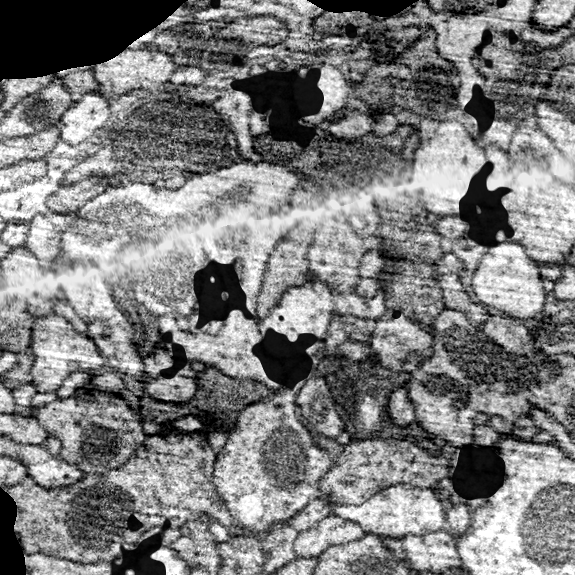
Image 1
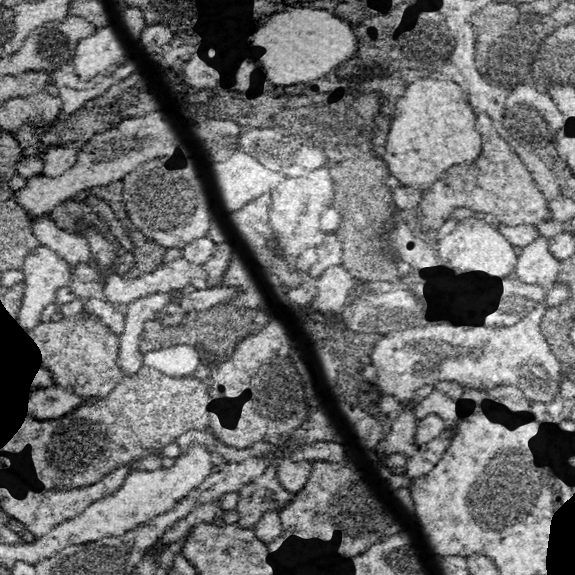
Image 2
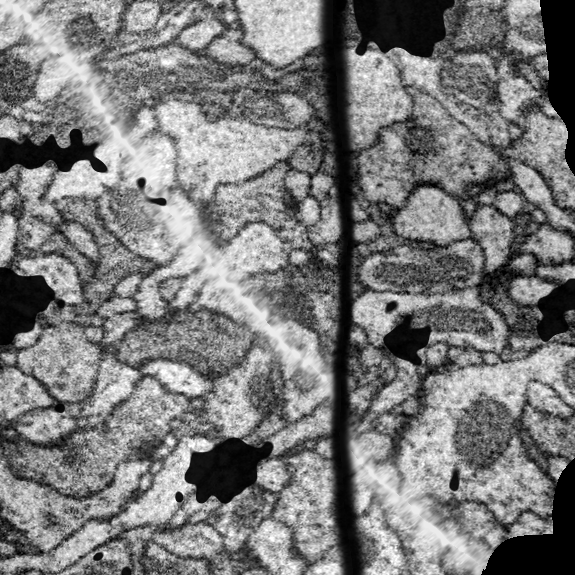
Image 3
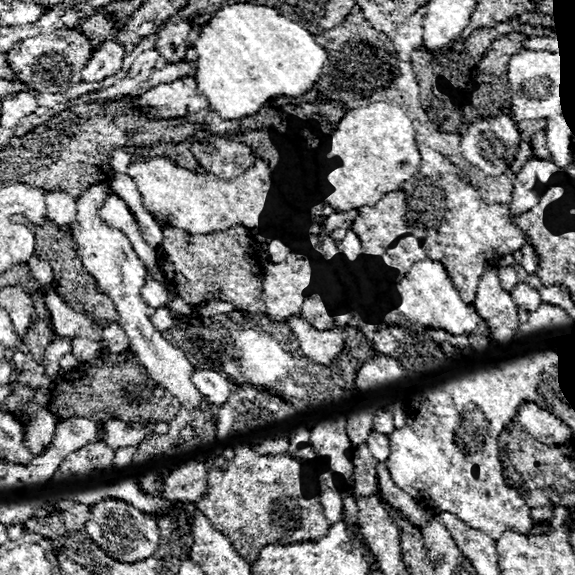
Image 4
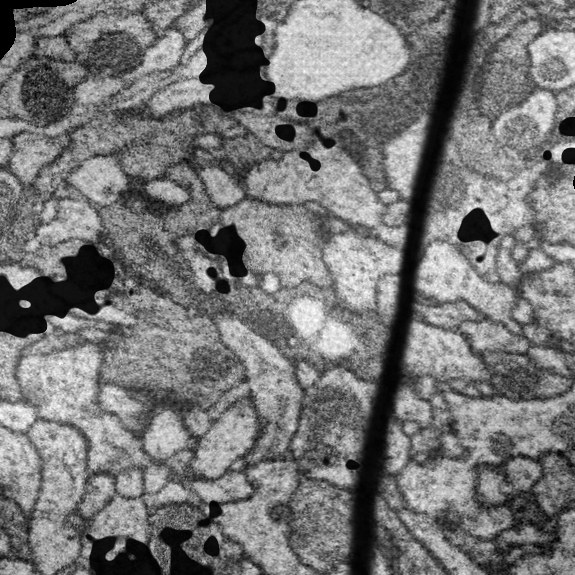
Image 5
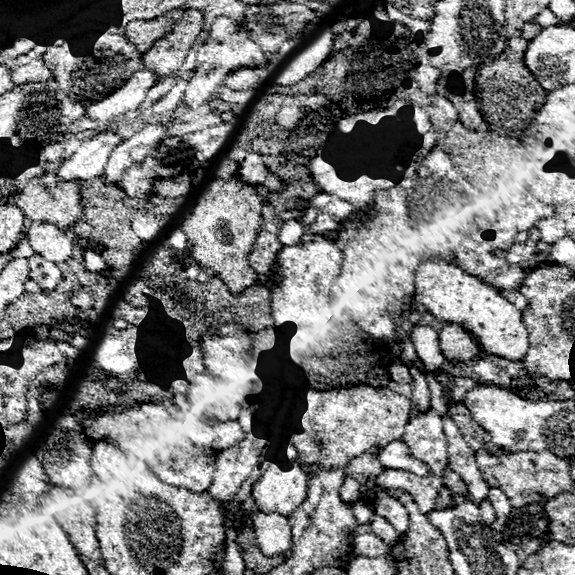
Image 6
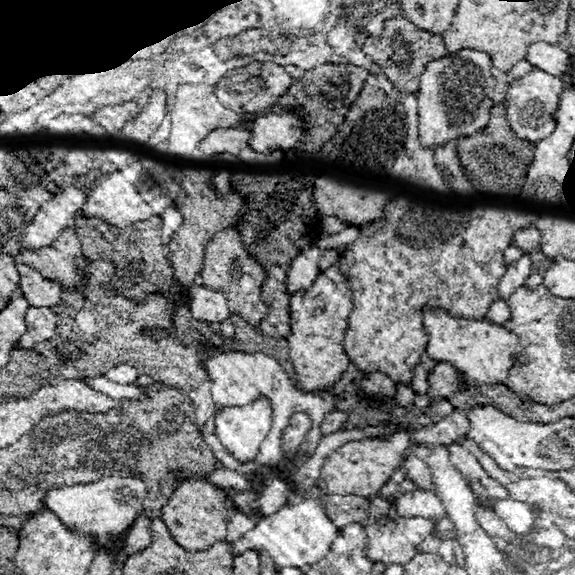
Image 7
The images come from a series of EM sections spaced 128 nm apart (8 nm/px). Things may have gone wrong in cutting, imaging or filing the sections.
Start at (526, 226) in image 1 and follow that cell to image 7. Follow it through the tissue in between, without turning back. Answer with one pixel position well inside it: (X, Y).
(443, 243)

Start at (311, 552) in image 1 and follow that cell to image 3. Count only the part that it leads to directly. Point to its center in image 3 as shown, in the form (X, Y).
(273, 474)

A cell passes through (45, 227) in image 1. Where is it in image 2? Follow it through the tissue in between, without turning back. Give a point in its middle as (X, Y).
(58, 160)

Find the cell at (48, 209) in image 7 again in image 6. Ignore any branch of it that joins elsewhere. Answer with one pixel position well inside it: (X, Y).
(89, 162)

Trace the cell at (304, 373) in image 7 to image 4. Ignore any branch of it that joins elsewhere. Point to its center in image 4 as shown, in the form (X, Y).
(287, 285)

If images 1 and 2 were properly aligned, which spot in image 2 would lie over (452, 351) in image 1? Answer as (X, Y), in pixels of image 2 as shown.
(415, 310)

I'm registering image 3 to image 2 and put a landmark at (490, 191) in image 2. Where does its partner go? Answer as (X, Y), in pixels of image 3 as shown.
(436, 148)

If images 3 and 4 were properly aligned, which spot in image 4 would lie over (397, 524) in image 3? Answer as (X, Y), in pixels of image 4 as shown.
(375, 522)

